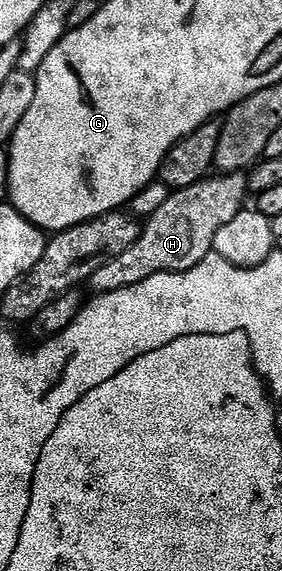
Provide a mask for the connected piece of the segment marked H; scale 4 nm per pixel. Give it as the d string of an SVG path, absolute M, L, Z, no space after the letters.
M220 173L215 177L202 180L181 191L172 191L166 205L158 208L140 228L140 236L122 257L114 257L90 280L93 292L117 291L119 287L138 285L138 281L146 281L146 277L154 277L163 271L189 271L197 267L207 255L213 254L214 233L222 229L222 225L234 221L239 211L245 210L244 198L250 192L245 176L240 173Z

